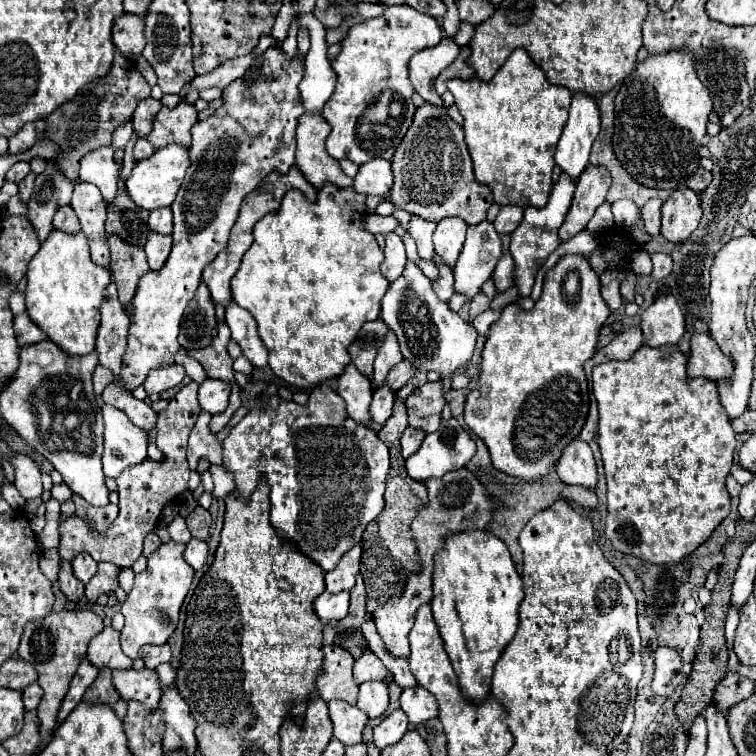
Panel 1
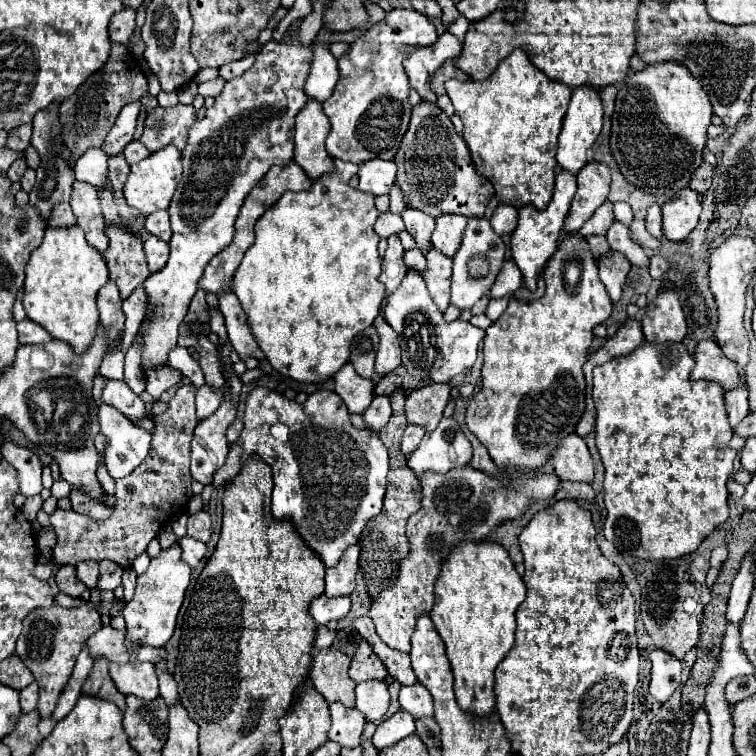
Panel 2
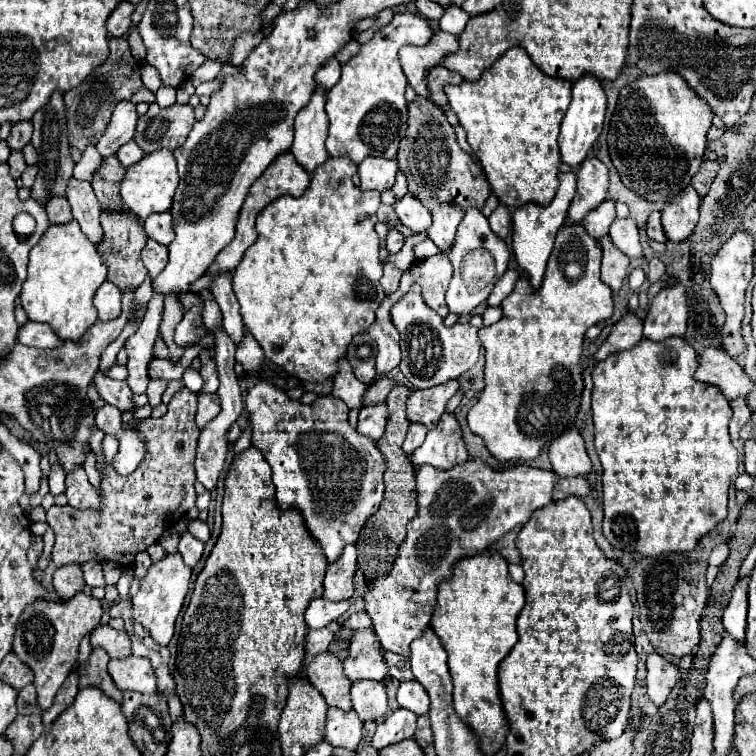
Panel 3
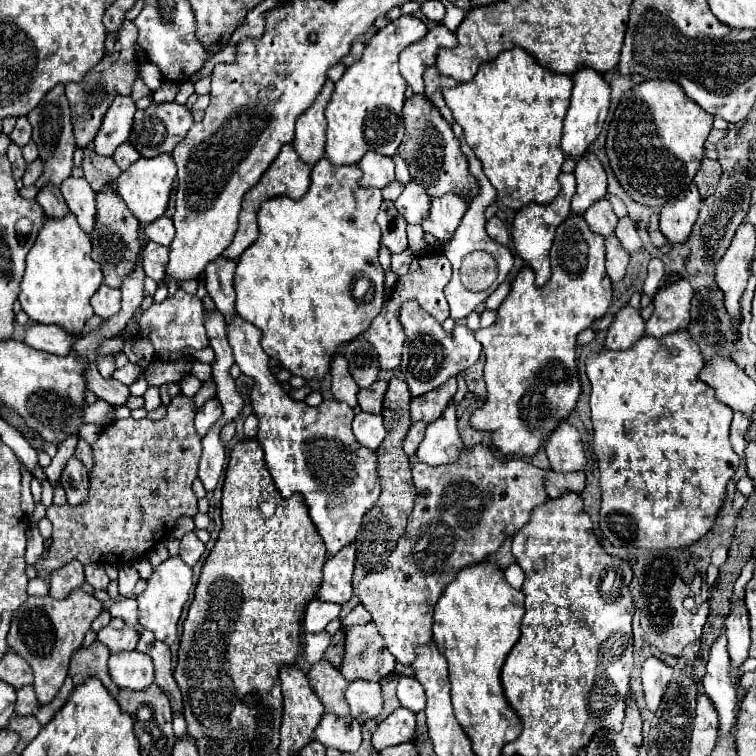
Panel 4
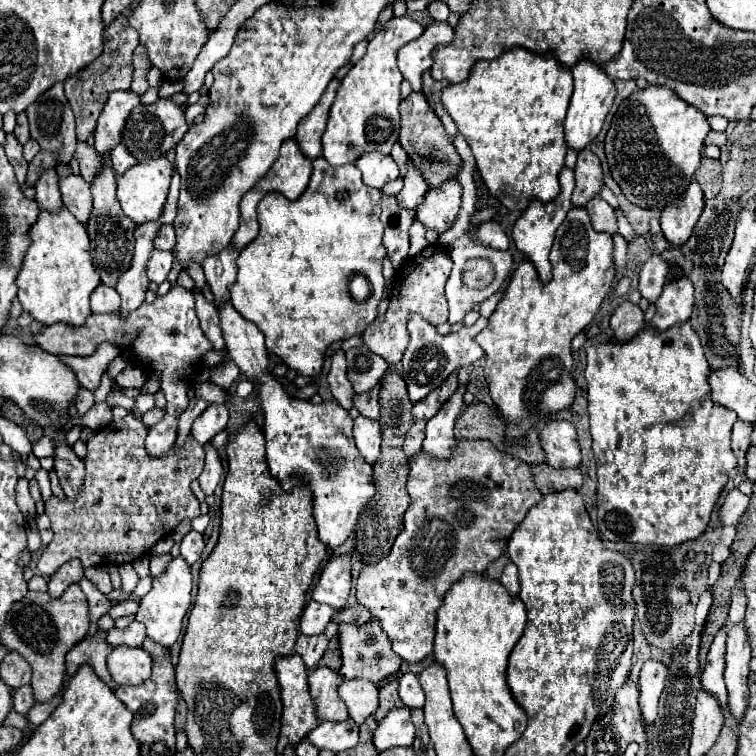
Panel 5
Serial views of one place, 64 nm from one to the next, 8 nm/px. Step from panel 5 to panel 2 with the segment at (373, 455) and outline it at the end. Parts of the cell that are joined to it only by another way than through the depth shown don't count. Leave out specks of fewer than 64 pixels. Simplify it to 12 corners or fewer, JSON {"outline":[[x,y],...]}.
{"outline":[[376,396],[362,412],[366,428],[380,432],[390,412],[388,396]]}

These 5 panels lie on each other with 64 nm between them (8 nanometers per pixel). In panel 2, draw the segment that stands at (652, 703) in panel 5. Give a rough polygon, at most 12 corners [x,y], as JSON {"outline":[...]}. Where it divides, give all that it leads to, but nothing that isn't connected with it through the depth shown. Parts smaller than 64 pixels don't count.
{"outline":[[664,650],[650,652],[650,694],[666,702],[680,686],[682,664]]}

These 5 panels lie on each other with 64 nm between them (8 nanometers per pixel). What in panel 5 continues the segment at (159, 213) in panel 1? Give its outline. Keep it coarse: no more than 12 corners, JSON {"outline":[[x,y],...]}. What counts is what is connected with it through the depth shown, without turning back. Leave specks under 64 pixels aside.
{"outline":[[172,226],[160,230],[154,246],[172,252],[176,246],[176,234]]}

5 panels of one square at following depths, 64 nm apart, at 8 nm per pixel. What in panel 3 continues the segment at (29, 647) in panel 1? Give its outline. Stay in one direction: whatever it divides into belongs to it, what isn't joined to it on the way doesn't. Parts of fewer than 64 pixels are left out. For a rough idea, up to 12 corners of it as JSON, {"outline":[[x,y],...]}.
{"outline":[[36,600],[12,650],[34,672],[42,710],[78,660],[102,602]]}

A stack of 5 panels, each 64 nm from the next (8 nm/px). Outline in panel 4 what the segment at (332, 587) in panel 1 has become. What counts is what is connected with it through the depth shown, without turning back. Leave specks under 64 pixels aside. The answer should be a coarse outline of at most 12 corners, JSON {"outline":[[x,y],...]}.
{"outline":[[344,546],[326,560],[318,600],[352,598],[356,548]]}

